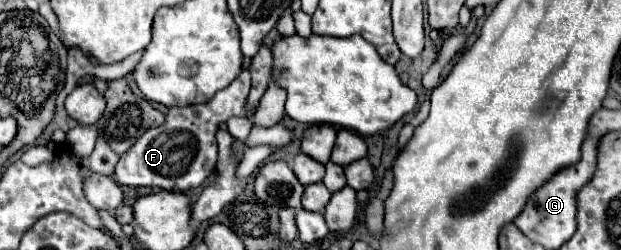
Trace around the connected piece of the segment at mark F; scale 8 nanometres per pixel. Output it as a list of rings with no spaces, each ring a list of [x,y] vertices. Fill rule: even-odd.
[[[242,70],[238,78],[220,90],[210,102],[170,108],[166,122],[148,130],[128,152],[124,152],[116,164],[114,180],[126,186],[150,186],[172,192],[186,192],[200,186],[214,172],[218,160],[216,132],[222,122],[232,116],[246,116],[244,104],[250,90],[250,72]]]

